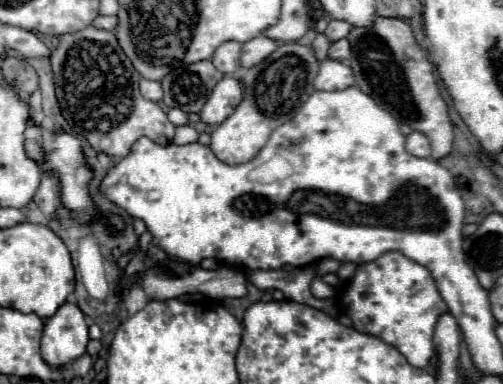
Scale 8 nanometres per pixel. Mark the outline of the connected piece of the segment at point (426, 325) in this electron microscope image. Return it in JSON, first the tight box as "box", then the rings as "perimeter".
{"box":[340,252,448,368],"perimeter":[[[386,252],[378,260],[360,264],[350,284],[344,286],[340,304],[356,330],[364,330],[366,334],[378,336],[396,346],[412,366],[426,368],[426,364],[436,356],[432,334],[438,316],[444,314],[448,306],[444,304],[432,274],[400,252]]]}

